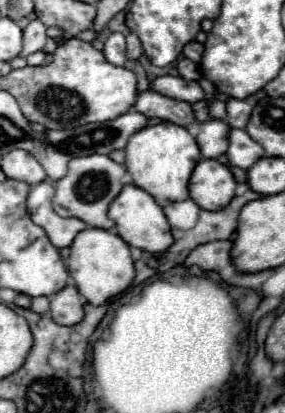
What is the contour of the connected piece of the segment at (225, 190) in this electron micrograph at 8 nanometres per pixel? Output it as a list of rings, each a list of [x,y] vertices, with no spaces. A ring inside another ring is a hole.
[[[201,160],[189,180],[189,196],[203,210],[225,208],[235,194],[235,178],[219,160]]]

